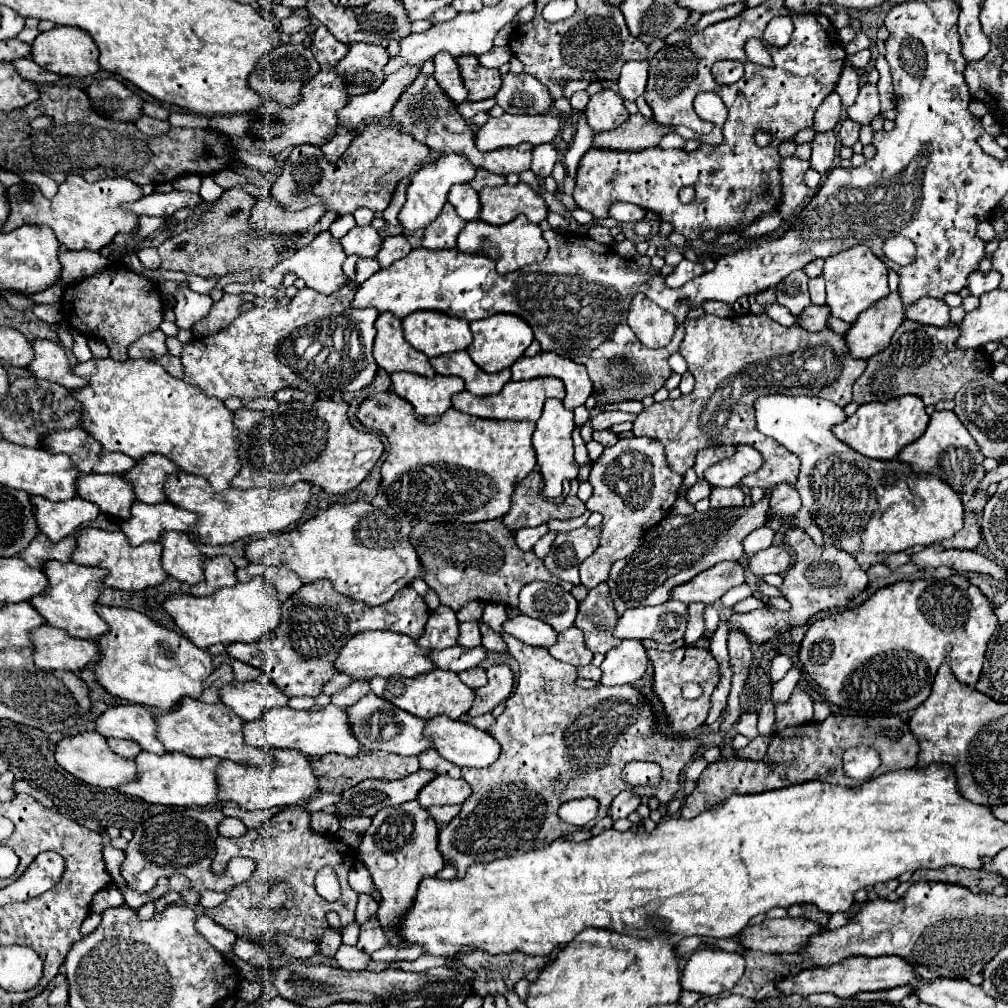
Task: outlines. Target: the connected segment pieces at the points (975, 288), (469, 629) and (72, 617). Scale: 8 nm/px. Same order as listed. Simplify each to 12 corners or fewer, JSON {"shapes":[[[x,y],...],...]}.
{"shapes":[[[974,272],[968,276],[972,296],[996,290],[1000,274]],[[480,622],[460,624],[458,644],[480,646]],[[48,560],[48,590],[30,600],[74,638],[108,634],[98,616],[108,570]]]}

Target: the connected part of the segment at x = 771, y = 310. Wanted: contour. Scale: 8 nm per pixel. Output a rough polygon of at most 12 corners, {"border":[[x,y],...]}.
{"border":[[778,302],[774,306],[752,304],[750,312],[770,314],[772,320],[794,326],[798,316],[794,316],[786,306]]}

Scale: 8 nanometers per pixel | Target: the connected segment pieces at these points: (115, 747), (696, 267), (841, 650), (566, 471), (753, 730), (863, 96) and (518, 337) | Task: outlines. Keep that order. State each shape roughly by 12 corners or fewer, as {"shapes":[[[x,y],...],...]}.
{"shapes":[[[108,738],[112,752],[136,758],[142,752],[132,740]],[[684,260],[666,276],[666,286],[680,288],[704,274],[700,264]],[[964,576],[902,580],[818,618],[824,700],[902,714],[944,658],[980,678],[998,618]],[[548,400],[532,446],[544,496],[558,498],[562,482],[578,476],[574,414]],[[754,708],[742,712],[736,730],[746,738],[758,736],[758,712]],[[864,84],[848,118],[870,124],[880,114],[878,88]],[[514,314],[470,322],[468,354],[486,372],[510,368],[534,340]]]}

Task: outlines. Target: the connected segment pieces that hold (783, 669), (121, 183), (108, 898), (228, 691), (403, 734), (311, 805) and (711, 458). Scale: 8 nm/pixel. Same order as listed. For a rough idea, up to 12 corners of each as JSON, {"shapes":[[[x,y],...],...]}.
{"shapes":[[[780,654],[772,660],[770,680],[778,682],[792,668],[792,658]],[[68,174],[50,200],[34,184],[8,188],[2,232],[50,226],[68,250],[98,252],[138,218],[128,178]],[[114,884],[100,890],[90,904],[92,912],[124,904]],[[230,682],[220,700],[244,722],[288,706],[274,684]],[[374,696],[350,706],[364,748],[418,756],[426,720]],[[320,792],[316,800],[304,804],[304,810],[316,812],[338,802],[338,794]],[[734,446],[700,450],[696,454],[696,470],[702,480],[708,466],[732,456]]]}

